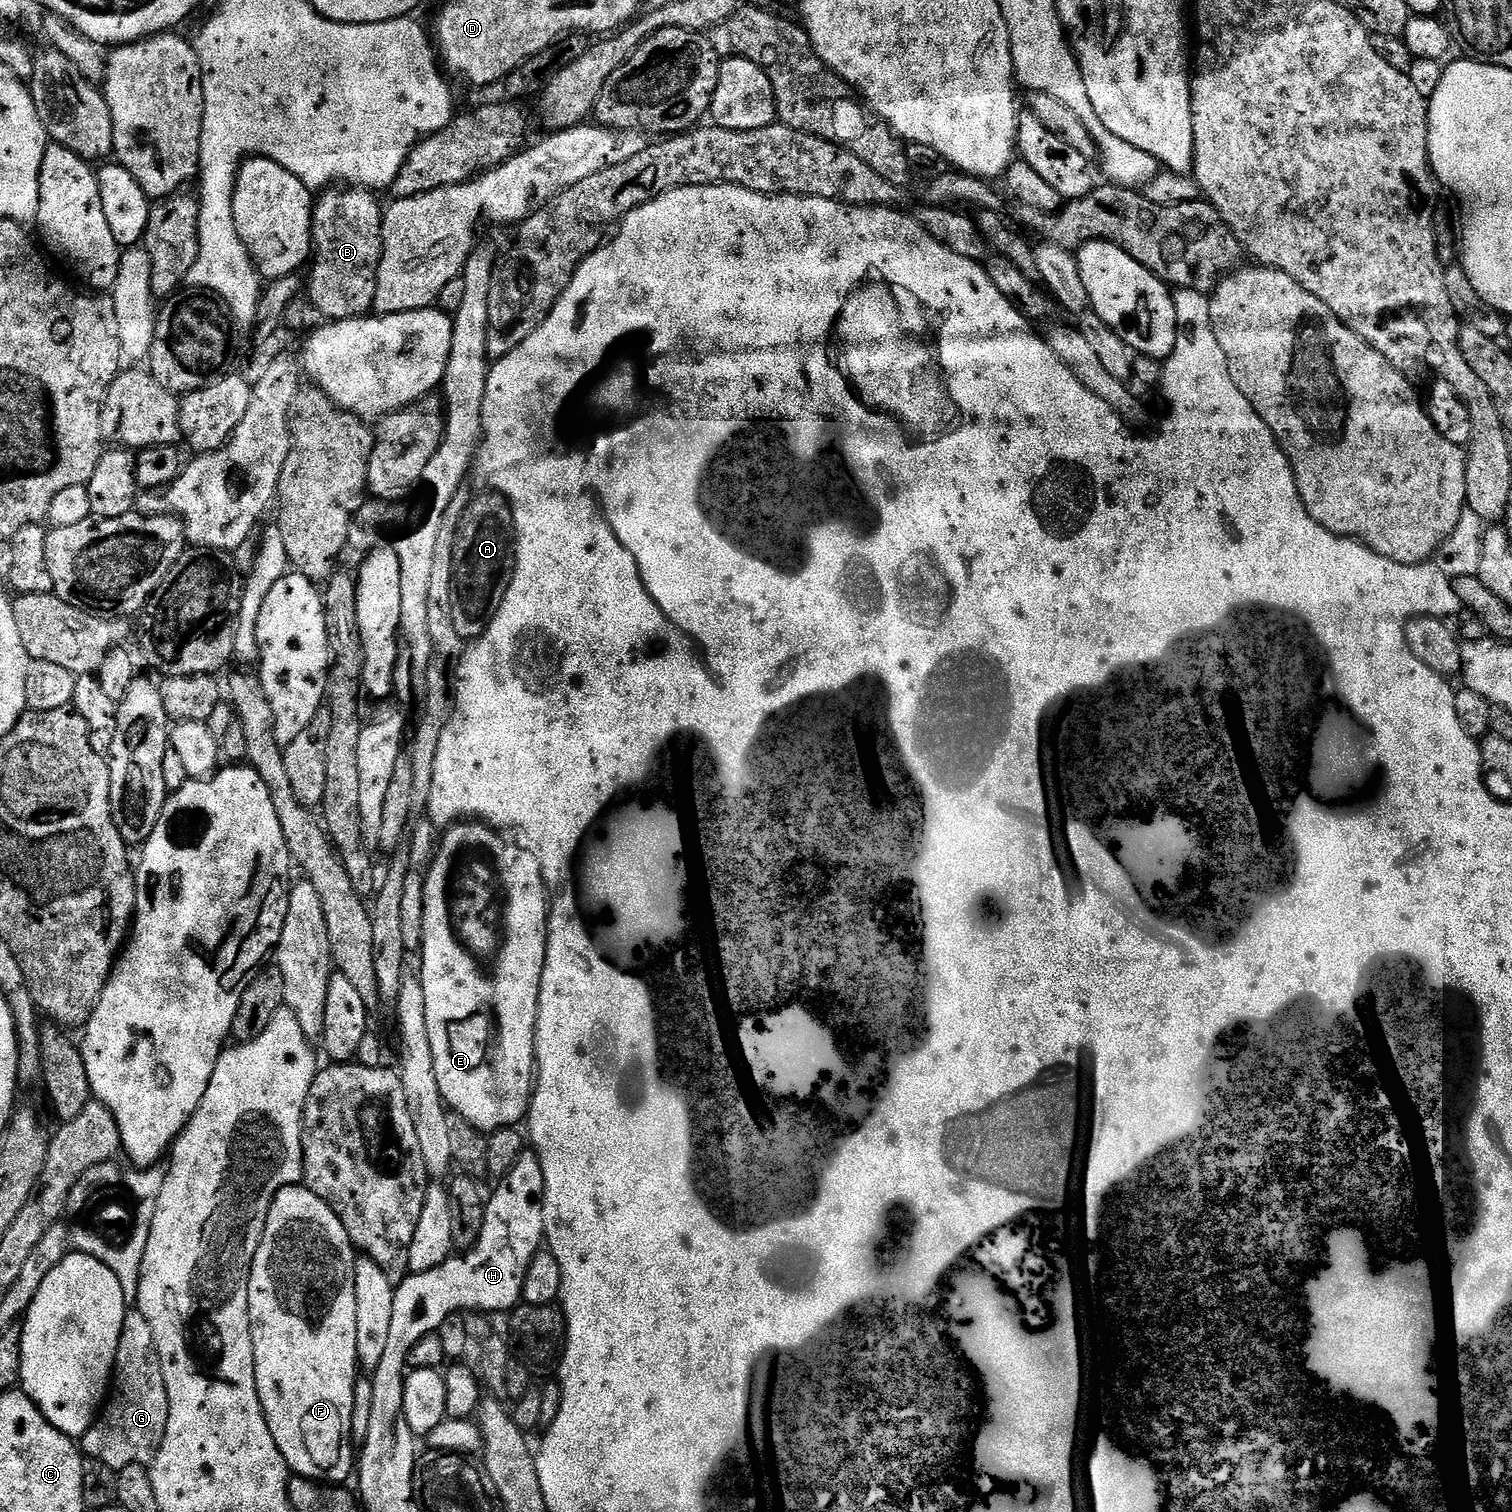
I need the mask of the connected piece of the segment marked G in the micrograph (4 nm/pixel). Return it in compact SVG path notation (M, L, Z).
M130 1310L122 1326L122 1338L118 1342L118 1354L110 1395L103 1405L102 1411L92 1423L91 1430L82 1437L82 1452L87 1459L97 1460L107 1468L119 1470L135 1464L151 1465L156 1452L162 1446L166 1434L166 1422L170 1418L170 1402L166 1394L166 1382L162 1378L162 1366L158 1358L158 1350L154 1346L154 1330L150 1330L150 1322L142 1318L139 1310Z

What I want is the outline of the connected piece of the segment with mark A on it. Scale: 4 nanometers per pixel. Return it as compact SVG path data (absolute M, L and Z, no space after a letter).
M488 490L485 496L480 496L471 501L467 512L464 513L459 528L456 530L456 541L454 542L454 562L452 563L452 621L454 630L460 635L461 641L471 642L477 640L479 636L488 629L498 606L502 606L502 598L506 598L506 590L512 581L512 569L514 567L514 525L512 522L512 507L503 496Z

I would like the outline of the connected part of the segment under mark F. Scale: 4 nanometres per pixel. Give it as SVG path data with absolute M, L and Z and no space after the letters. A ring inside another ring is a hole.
M292 1184L289 1188L278 1190L274 1202L268 1211L266 1226L262 1234L262 1242L254 1254L252 1273L248 1283L248 1313L252 1327L254 1342L254 1374L258 1382L258 1398L264 1411L266 1422L270 1426L270 1434L274 1434L274 1442L278 1442L278 1450L282 1450L282 1458L288 1463L289 1469L297 1476L305 1476L308 1480L331 1482L337 1486L345 1483L344 1479L354 1472L354 1456L348 1453L348 1440L354 1414L354 1392L358 1379L358 1310L354 1306L353 1267L358 1259L352 1246L352 1239L346 1234L336 1211L318 1198L306 1186Z

